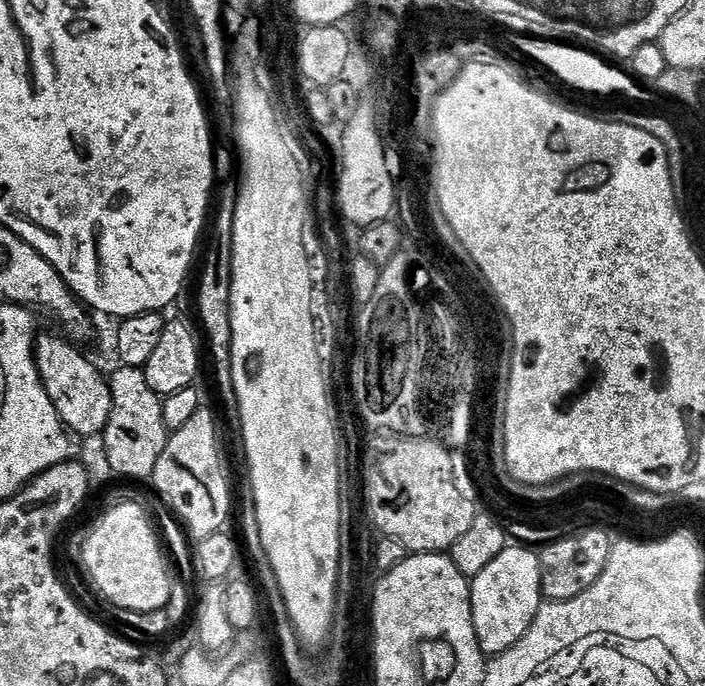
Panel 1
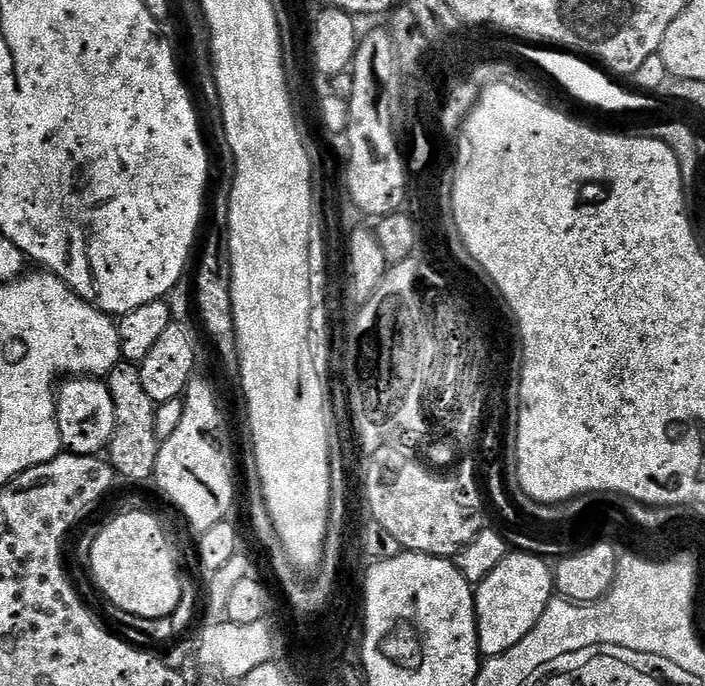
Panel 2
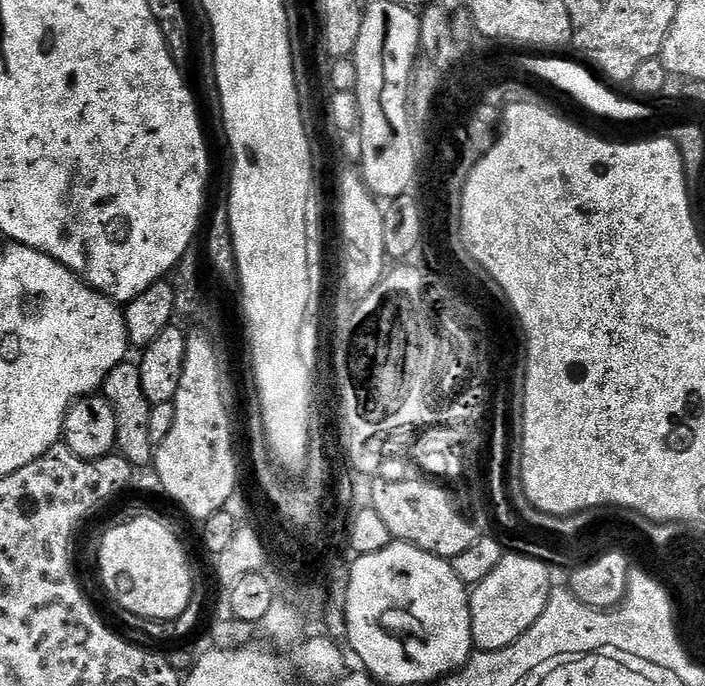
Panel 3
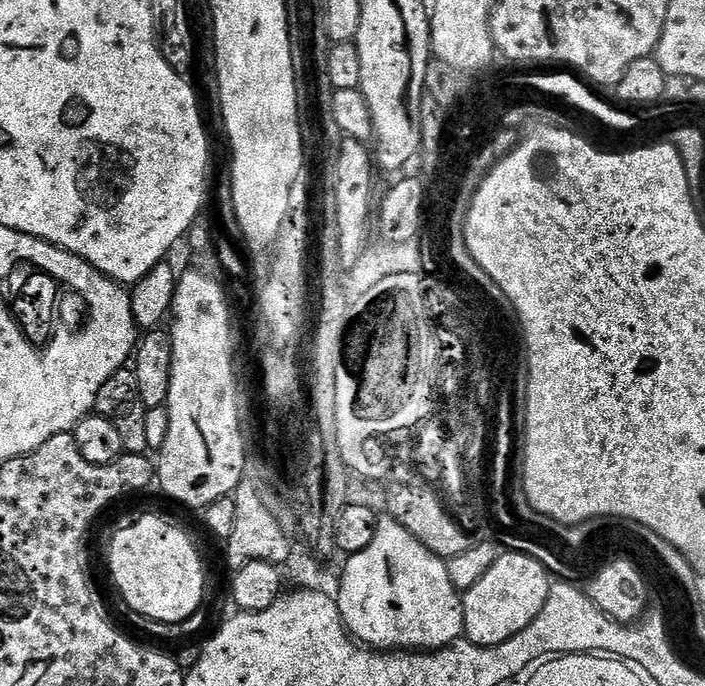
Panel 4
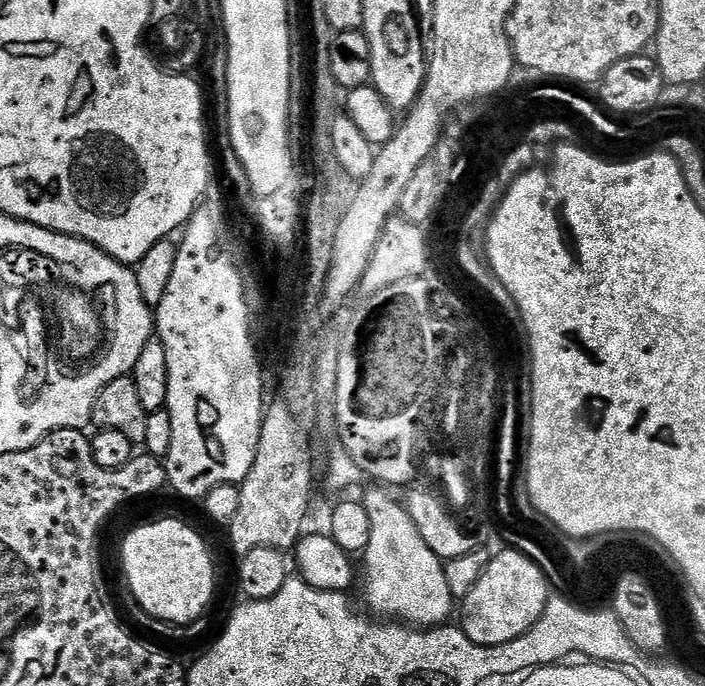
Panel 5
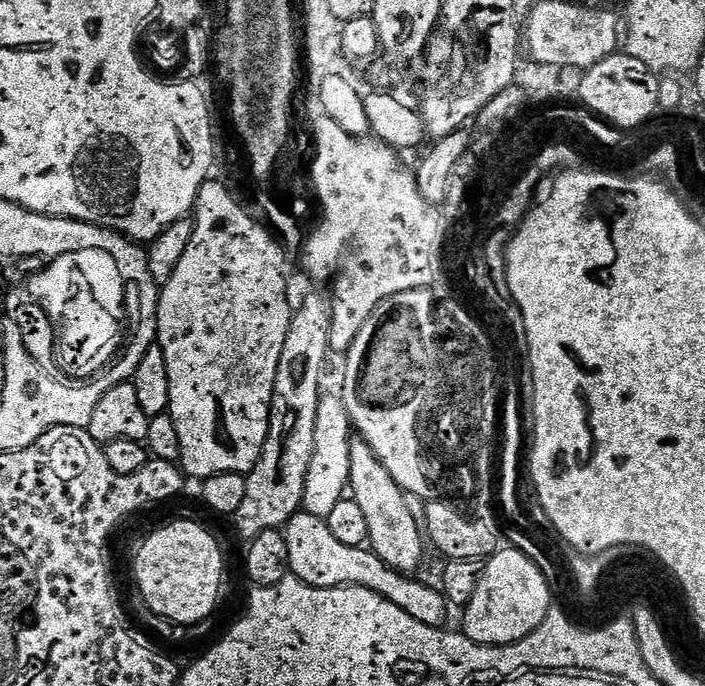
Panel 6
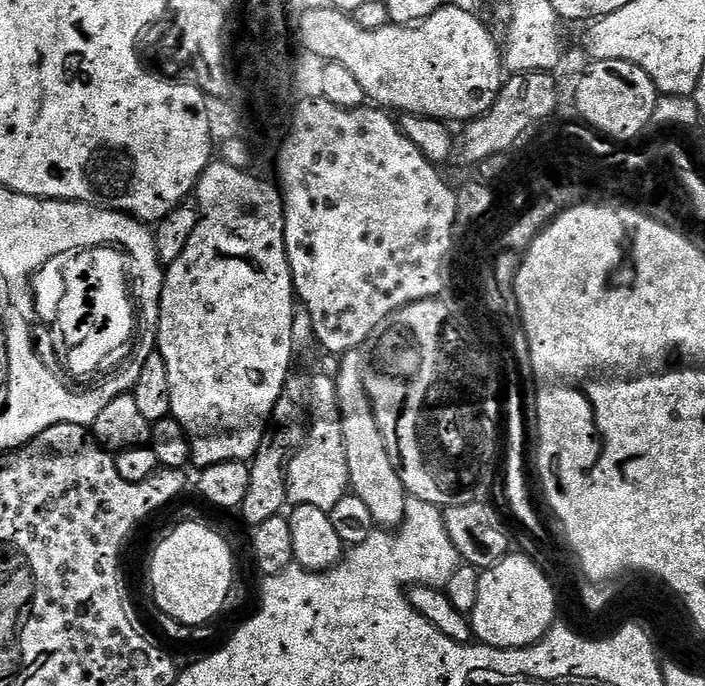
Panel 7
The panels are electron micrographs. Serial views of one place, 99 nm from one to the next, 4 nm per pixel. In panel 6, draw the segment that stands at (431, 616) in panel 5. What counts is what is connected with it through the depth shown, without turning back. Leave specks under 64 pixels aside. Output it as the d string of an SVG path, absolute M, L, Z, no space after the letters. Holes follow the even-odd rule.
M353 439L349 450L348 488L351 499L356 500L366 517L369 526L367 543L371 550L376 552L378 558L388 564L389 568L405 574L418 573L416 571L419 570L420 563L424 560L425 533L422 531L422 524L417 515L406 506L405 492L400 489L398 482L394 482L394 478L390 478L390 470L386 470L383 462L376 457L375 450L368 445L367 440Z

